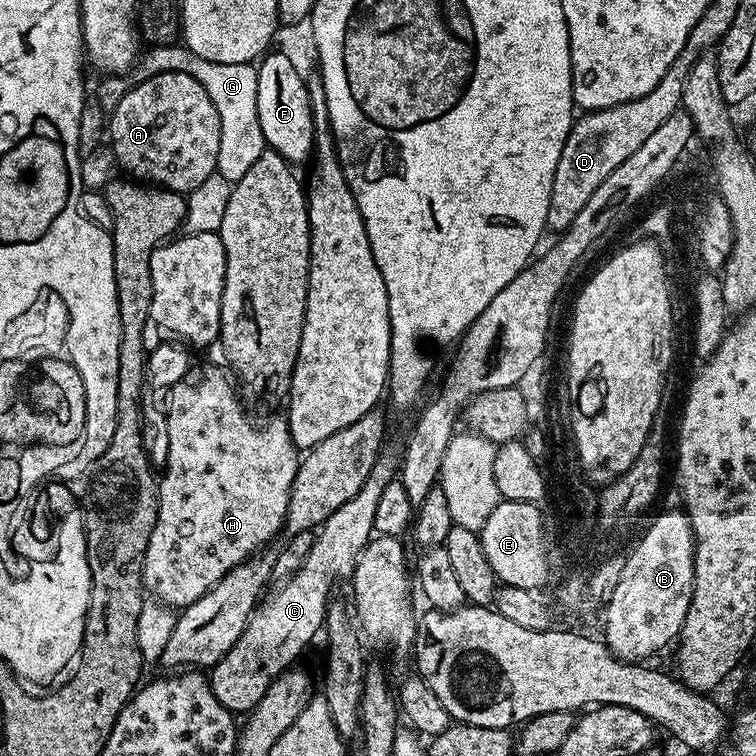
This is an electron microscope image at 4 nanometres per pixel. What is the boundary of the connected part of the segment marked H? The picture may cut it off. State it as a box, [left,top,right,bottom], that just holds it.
[143,382,300,608]

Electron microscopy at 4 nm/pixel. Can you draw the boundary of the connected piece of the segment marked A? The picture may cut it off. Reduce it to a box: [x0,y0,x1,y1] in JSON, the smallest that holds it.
[106,73,219,194]

